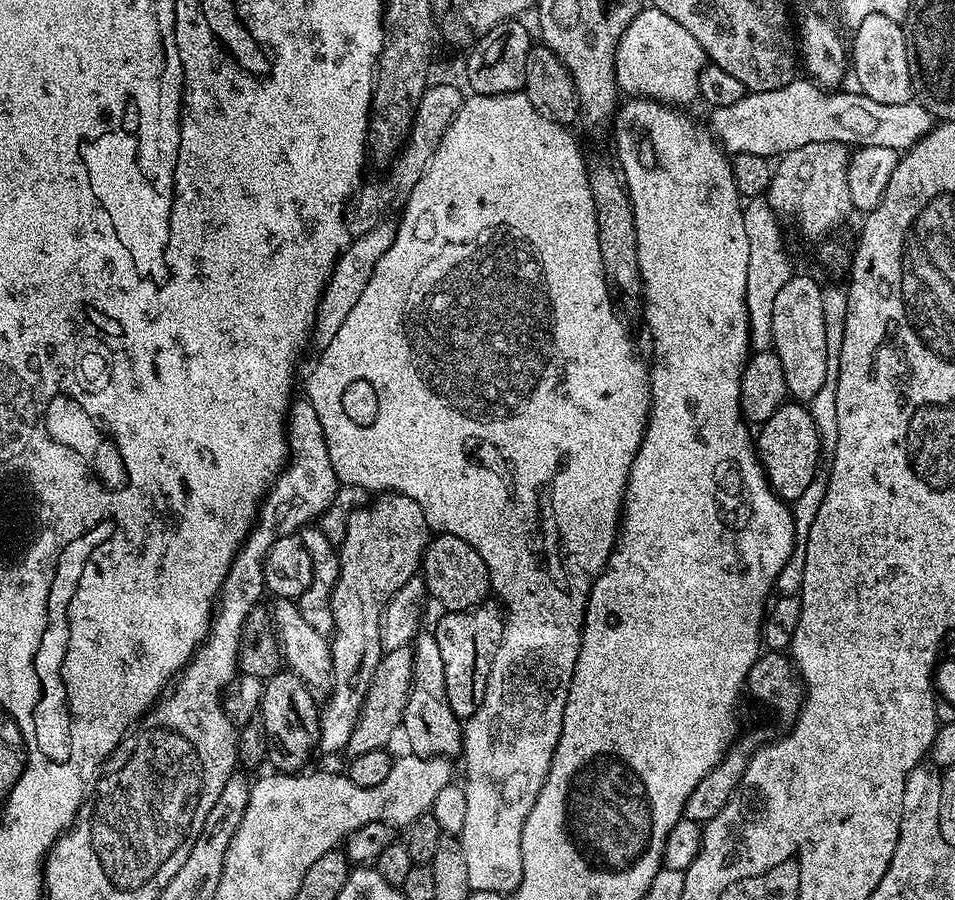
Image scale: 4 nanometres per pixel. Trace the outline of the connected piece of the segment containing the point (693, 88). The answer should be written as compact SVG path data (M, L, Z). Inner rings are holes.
M646 6L626 26L616 51L616 87L621 93L659 100L662 104L684 106L700 95L700 71L706 57L698 38L678 26L670 14Z

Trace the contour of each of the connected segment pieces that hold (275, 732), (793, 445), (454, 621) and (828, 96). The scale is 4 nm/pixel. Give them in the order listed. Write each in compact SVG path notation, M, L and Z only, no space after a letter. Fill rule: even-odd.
M282 670L274 674L271 678L263 681L263 692L259 707L258 719L264 723L266 730L266 742L268 743L267 763L273 764L275 771L280 774L296 774L301 771L300 768L312 756L312 751L318 748L320 740L320 720L318 717L318 700L314 697L313 689L307 688L300 679L287 670Z
M785 402L781 404L770 418L759 425L760 436L755 437L754 443L756 451L760 458L760 465L764 467L764 472L768 476L768 484L772 491L785 502L795 501L804 490L810 485L810 482L821 467L822 453L820 449L819 428L815 425L815 420L811 412L803 403Z
M485 602L465 612L444 612L434 627L446 674L446 698L450 702L450 710L454 710L461 721L469 720L478 706L482 706L490 666L502 642L506 616L499 603L492 603Z
M797 78L778 90L748 92L734 106L711 109L711 135L729 154L779 158L798 146L834 142L860 148L907 150L934 127L934 118L919 102L883 104L859 90L825 90L811 79Z

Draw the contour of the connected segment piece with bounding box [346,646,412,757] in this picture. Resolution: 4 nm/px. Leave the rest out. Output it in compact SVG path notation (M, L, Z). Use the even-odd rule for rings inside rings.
M411 647L390 649L381 655L378 666L374 670L372 685L364 695L364 705L360 707L360 716L356 719L354 730L350 734L350 742L346 749L349 757L366 754L375 748L387 749L392 740L392 731L401 727L406 698L412 685L412 650Z

